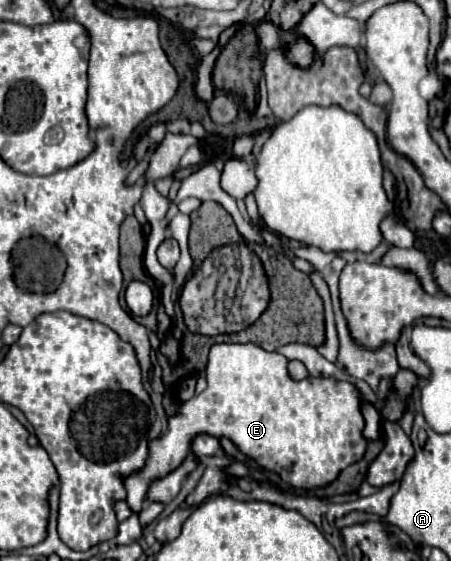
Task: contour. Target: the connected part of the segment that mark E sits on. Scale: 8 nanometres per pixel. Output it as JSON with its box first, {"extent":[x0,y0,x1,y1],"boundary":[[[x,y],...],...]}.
{"extent":[127,344,367,514],"boundary":[[[215,344],[209,352],[209,362],[205,366],[205,376],[207,376],[207,388],[201,394],[195,394],[189,402],[183,402],[169,418],[169,432],[163,438],[151,440],[149,444],[149,462],[139,474],[133,474],[127,478],[127,504],[129,508],[139,514],[141,512],[141,502],[147,494],[149,482],[165,476],[173,468],[177,468],[187,452],[191,438],[195,434],[211,434],[211,436],[225,436],[229,438],[243,454],[253,458],[261,468],[269,472],[277,472],[287,484],[295,488],[317,488],[333,482],[337,474],[347,468],[349,464],[355,464],[363,458],[367,442],[363,438],[363,414],[361,414],[361,402],[363,394],[359,388],[351,382],[341,382],[335,378],[305,378],[301,382],[293,382],[287,376],[287,358],[279,352],[267,352],[261,350],[263,356],[259,358],[259,350],[245,352],[243,344]]]}

